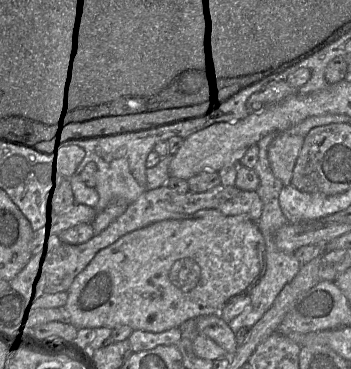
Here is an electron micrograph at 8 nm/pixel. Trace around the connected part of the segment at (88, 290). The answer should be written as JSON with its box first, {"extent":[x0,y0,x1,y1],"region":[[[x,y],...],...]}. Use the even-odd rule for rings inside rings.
{"extent":[64,210,266,333],"region":[[[216,210],[201,211],[200,213],[202,214],[198,217],[155,222],[125,234],[116,242],[100,250],[90,263],[75,277],[67,290],[68,297],[64,308],[68,312],[68,322],[78,329],[96,329],[99,327],[114,329],[118,326],[127,325],[133,330],[159,333],[171,328],[177,328],[188,319],[198,318],[201,315],[216,314],[229,302],[246,294],[250,295],[251,289],[266,270],[266,243],[257,221],[242,215],[226,216]]]}

